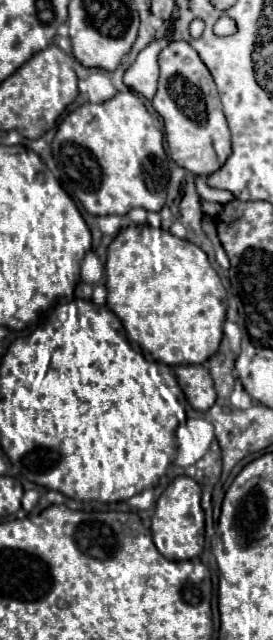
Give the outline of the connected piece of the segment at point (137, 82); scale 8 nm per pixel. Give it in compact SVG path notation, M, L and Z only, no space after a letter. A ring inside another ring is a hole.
M164 38L164 40L154 40L148 48L144 48L140 54L138 54L138 58L134 60L134 64L126 70L126 74L124 74L124 84L130 88L130 90L134 90L134 92L138 92L138 94L142 94L142 96L146 96L148 100L152 100L154 98L154 94L156 94L156 60L158 60L158 54L160 54L160 50L164 48L168 44L168 40Z

